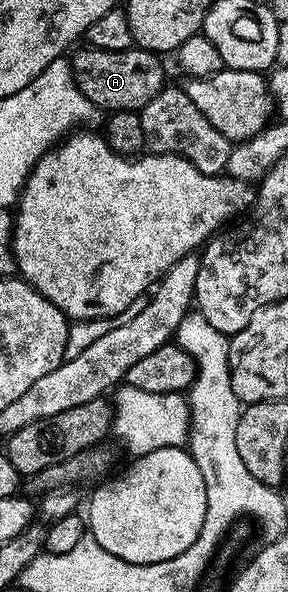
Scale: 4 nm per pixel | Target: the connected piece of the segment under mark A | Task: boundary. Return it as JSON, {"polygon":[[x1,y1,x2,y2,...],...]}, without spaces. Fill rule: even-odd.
{"polygon":[[90,45,84,46,84,51,79,51,75,56,70,56,69,62,71,72,77,81,77,89,81,89,81,93,85,93,85,97,89,97,96,109,102,109,104,112,112,111,142,111,145,105,149,105,149,101,153,101,153,97,157,97,157,93,162,91,165,86,163,80,163,63,158,54,154,51,142,51,140,47,132,45,124,51,106,51,105,49,97,49]]}

